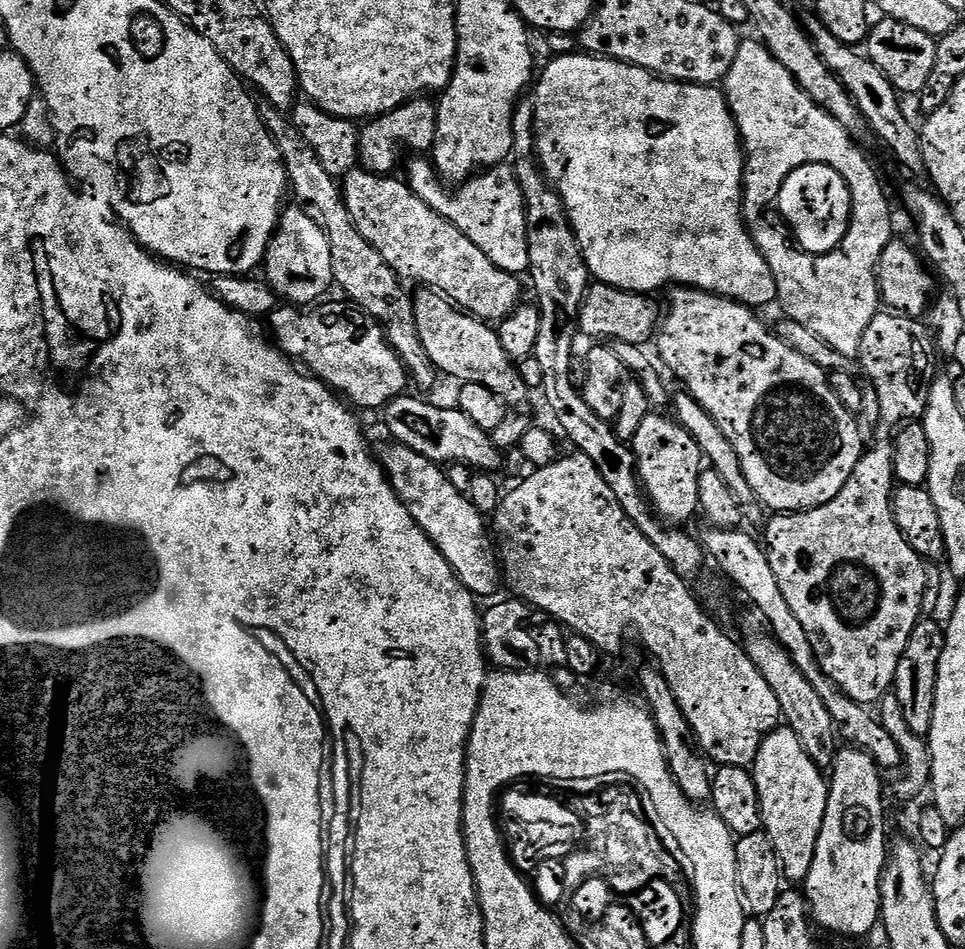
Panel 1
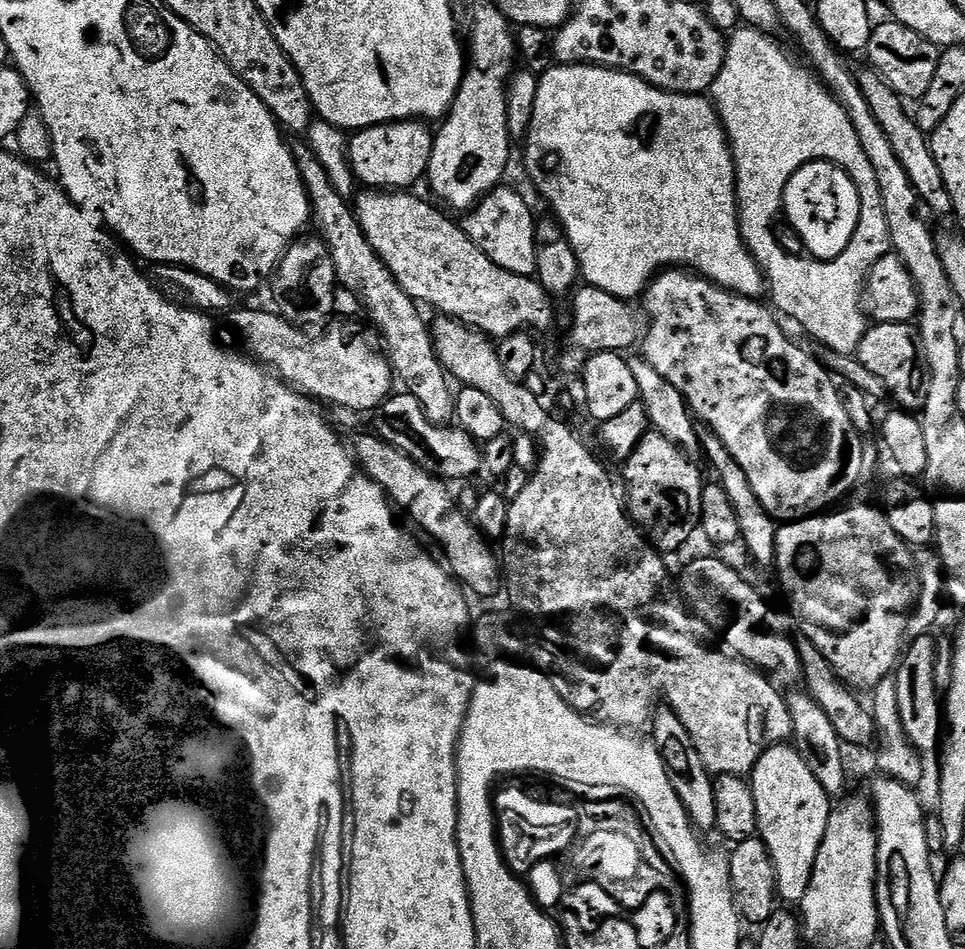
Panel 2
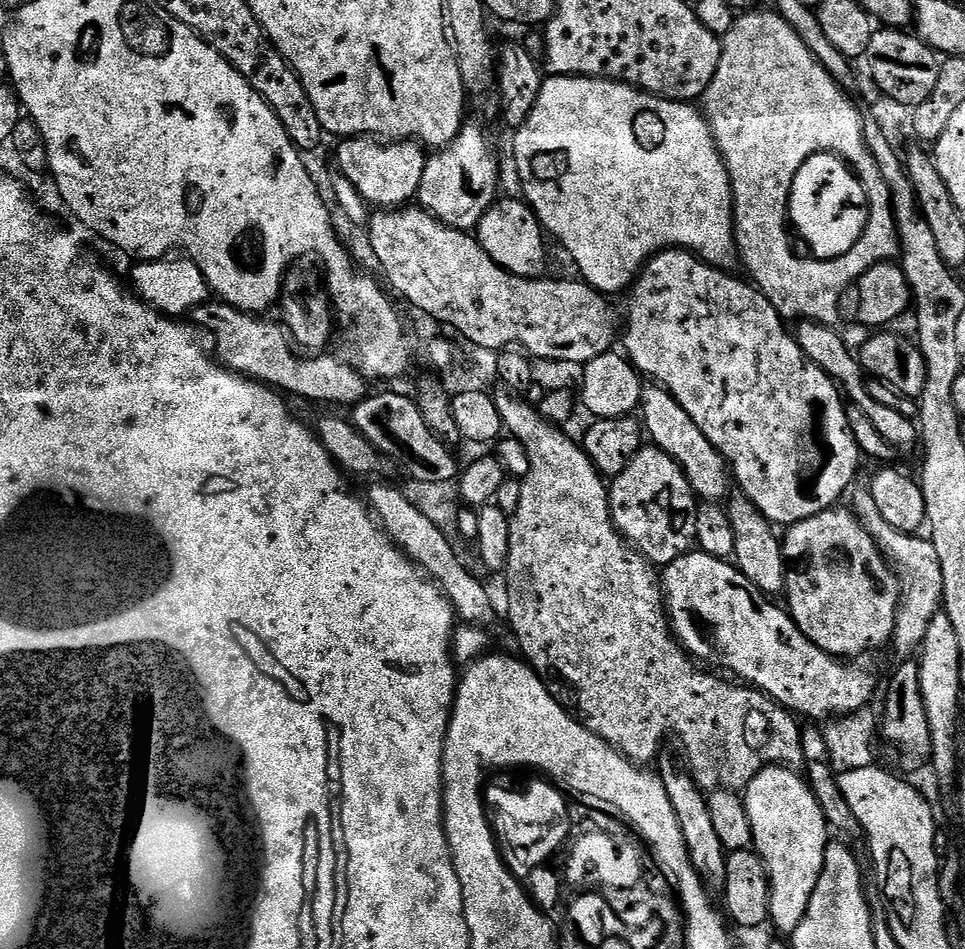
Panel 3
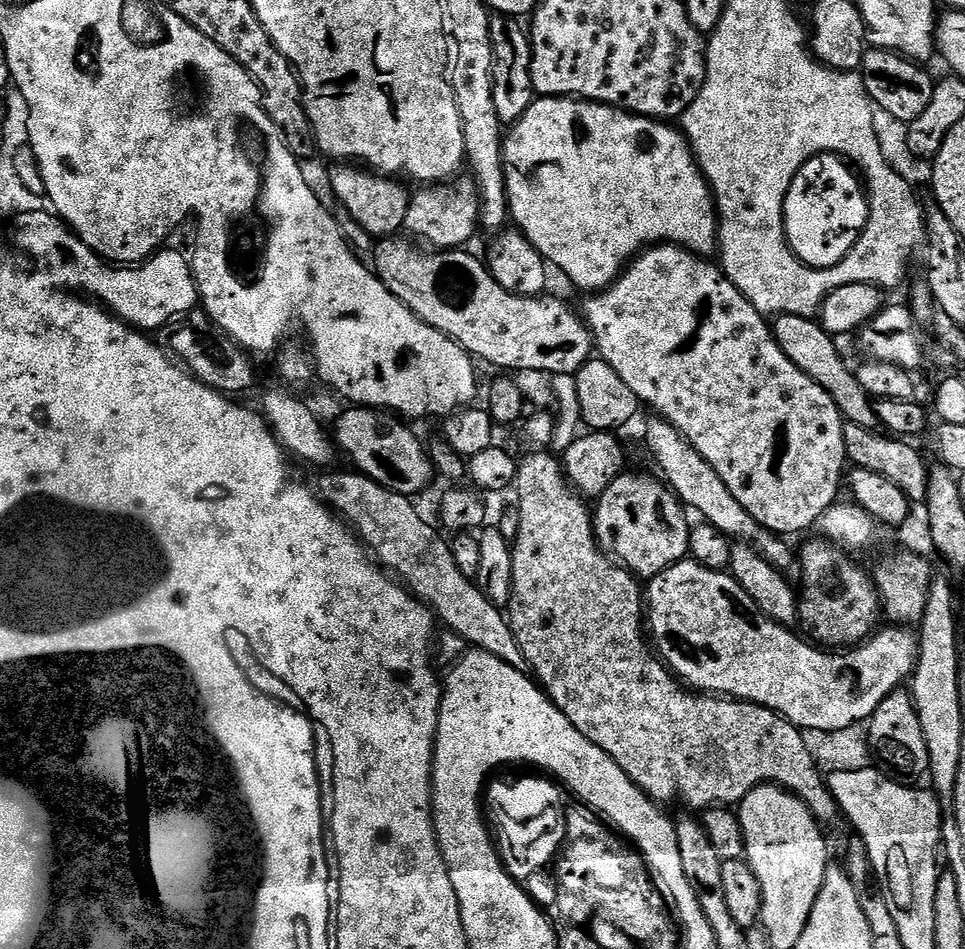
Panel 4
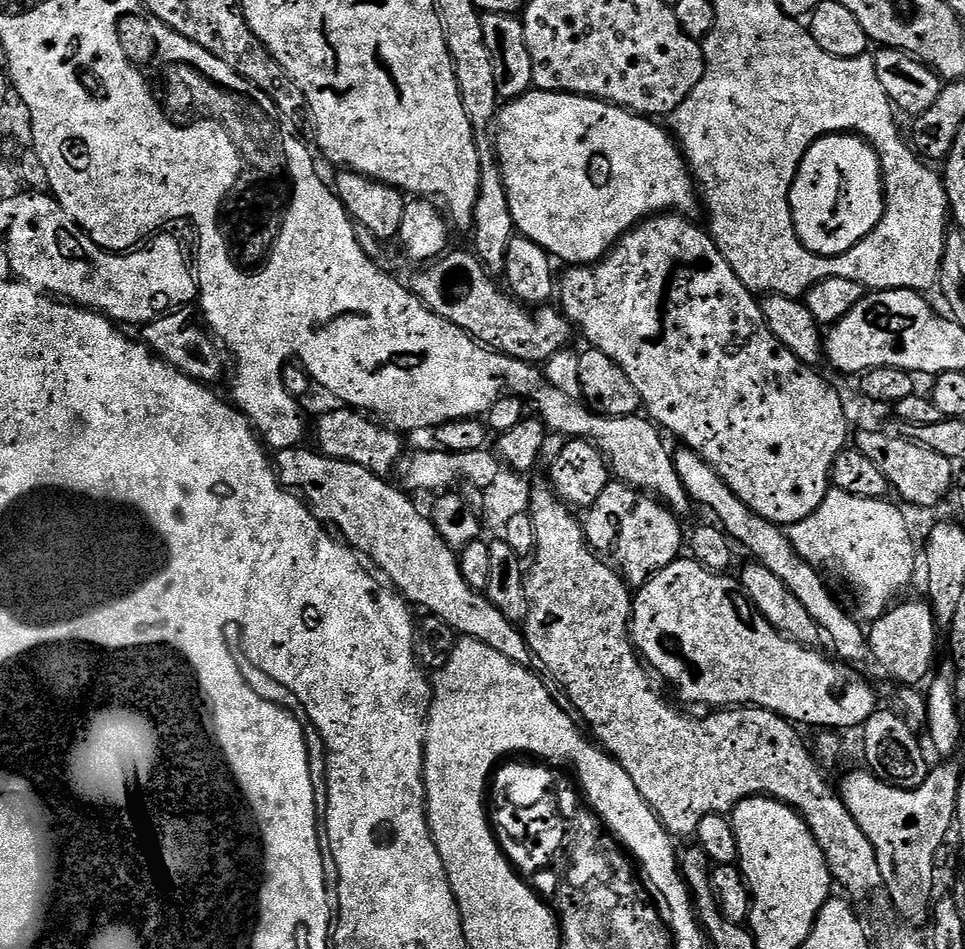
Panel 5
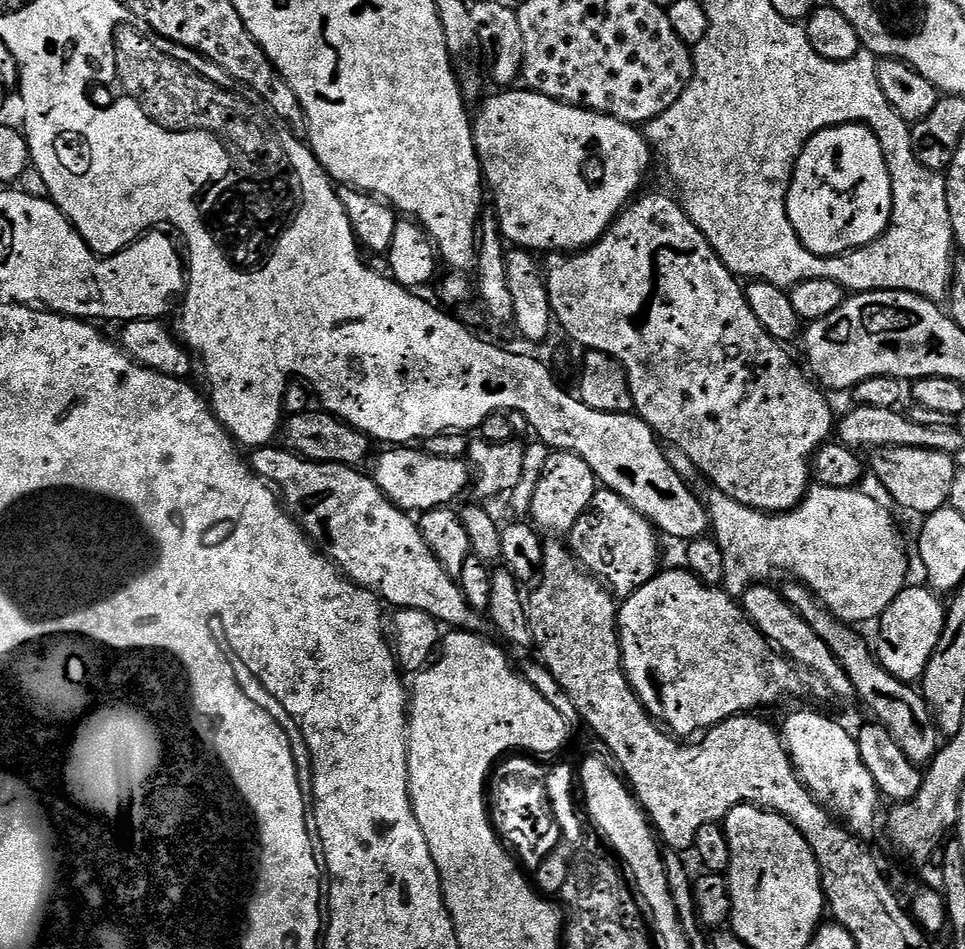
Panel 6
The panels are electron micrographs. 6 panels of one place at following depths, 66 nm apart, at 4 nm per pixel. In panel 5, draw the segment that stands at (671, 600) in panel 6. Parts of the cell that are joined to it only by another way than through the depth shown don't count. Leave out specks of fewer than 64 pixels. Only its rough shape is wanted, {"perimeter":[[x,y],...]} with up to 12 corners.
{"perimeter":[[739,579],[639,585],[639,659],[708,710],[859,729],[875,690],[783,636]]}

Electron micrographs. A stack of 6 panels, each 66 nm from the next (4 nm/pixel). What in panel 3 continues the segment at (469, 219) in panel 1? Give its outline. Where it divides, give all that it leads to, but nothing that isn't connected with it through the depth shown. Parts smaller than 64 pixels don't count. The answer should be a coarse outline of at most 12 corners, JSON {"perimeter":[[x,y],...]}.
{"perimeter":[[497,199],[474,235],[516,276],[545,275],[546,233],[523,199]]}

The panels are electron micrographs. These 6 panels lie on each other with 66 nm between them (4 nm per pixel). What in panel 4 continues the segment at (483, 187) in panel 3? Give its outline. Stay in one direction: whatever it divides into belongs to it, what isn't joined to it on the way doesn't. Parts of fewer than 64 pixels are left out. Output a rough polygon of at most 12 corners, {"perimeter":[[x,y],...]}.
{"perimeter":[[471,175],[417,187],[404,228],[440,250],[480,224]]}

